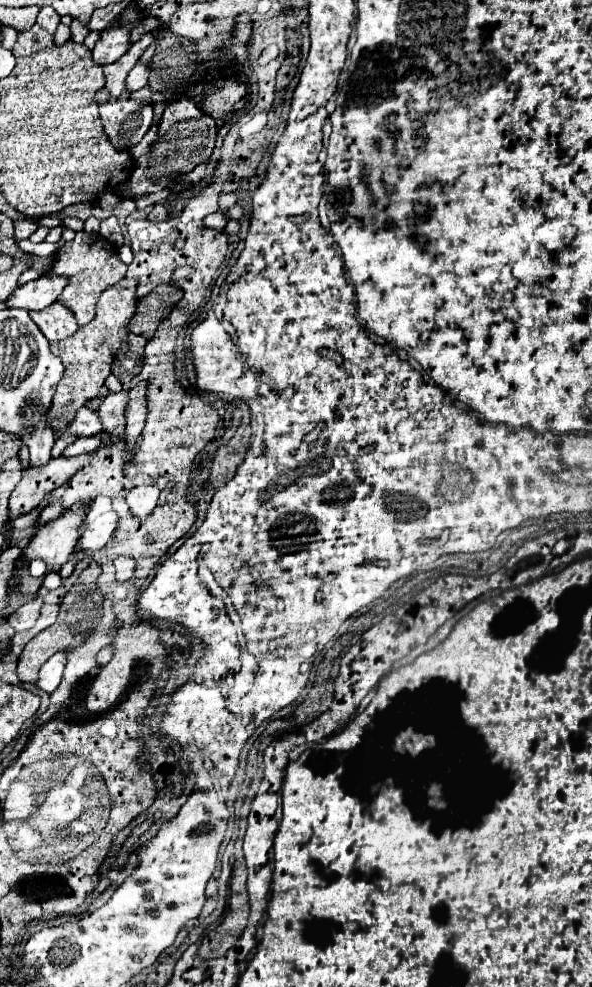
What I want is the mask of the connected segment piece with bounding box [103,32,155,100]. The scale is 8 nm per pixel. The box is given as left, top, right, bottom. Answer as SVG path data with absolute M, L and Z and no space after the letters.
M151 32L143 34L135 44L131 44L131 48L127 50L127 54L123 54L117 62L113 62L113 64L109 64L109 66L103 68L103 72L105 72L105 88L109 90L109 94L111 94L113 100L123 94L123 90L125 90L125 76L137 64L139 56L143 54L145 48L151 46L153 40L155 38L153 38Z

